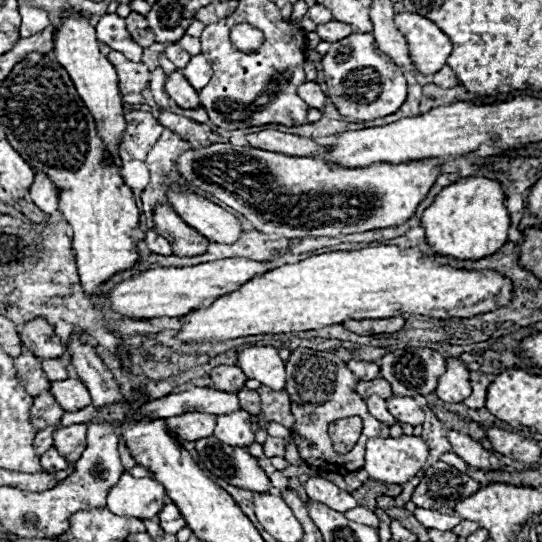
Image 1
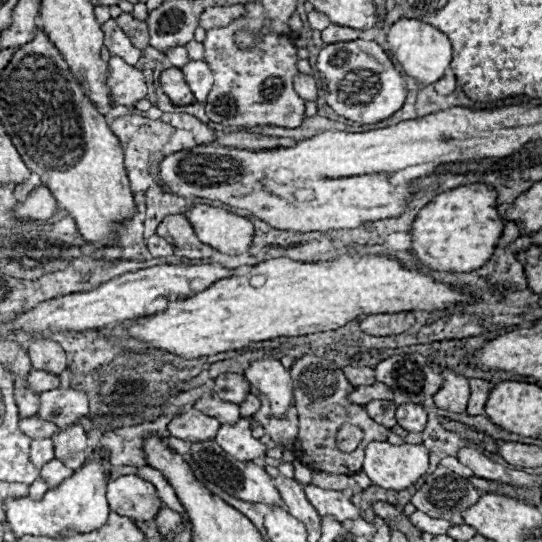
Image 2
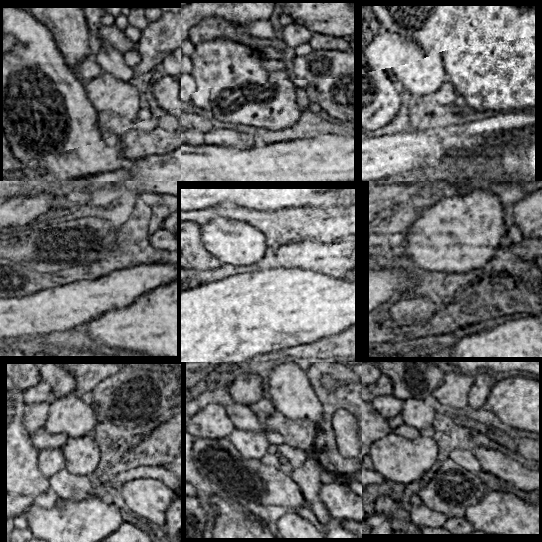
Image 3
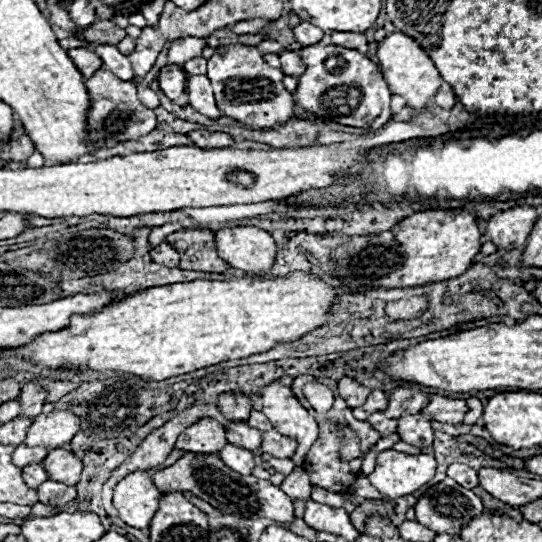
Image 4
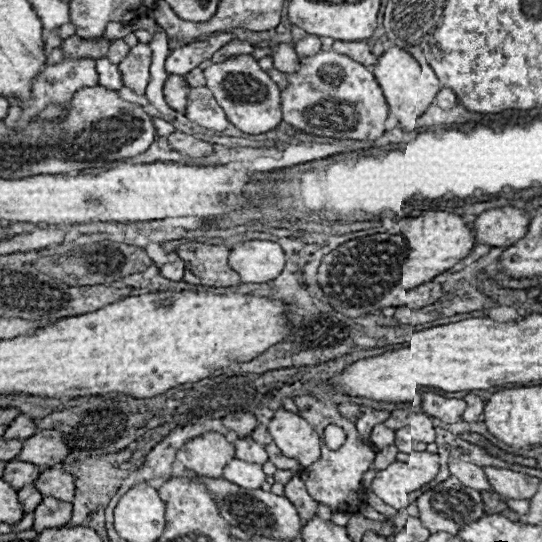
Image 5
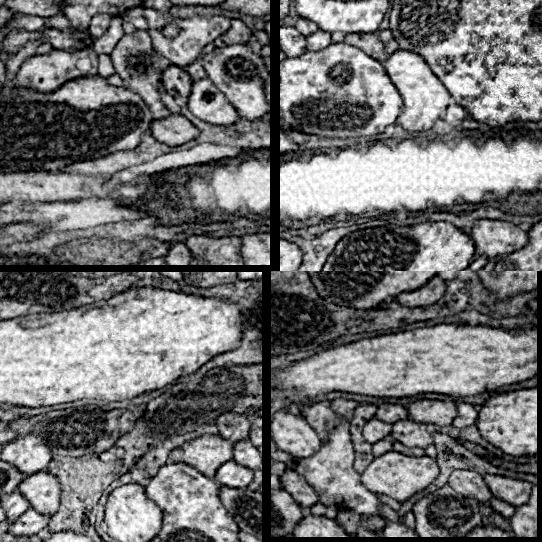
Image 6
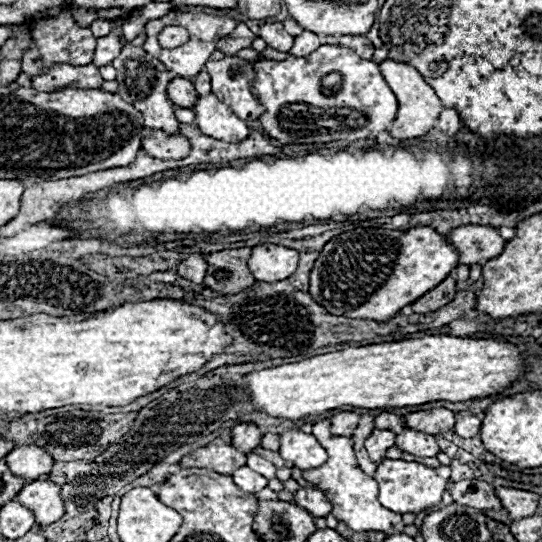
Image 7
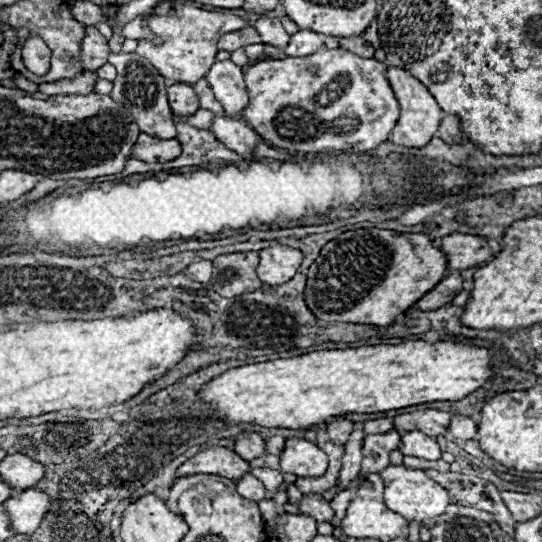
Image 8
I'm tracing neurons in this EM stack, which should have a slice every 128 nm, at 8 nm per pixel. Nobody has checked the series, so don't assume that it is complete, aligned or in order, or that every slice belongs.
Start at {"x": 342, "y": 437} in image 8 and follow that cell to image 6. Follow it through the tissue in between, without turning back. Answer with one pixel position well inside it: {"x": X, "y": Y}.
{"x": 344, "y": 408}

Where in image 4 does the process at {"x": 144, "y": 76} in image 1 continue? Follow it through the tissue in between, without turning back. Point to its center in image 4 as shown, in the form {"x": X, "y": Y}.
{"x": 127, "y": 120}

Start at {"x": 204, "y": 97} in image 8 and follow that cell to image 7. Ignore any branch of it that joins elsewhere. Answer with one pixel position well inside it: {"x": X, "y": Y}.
{"x": 203, "y": 85}

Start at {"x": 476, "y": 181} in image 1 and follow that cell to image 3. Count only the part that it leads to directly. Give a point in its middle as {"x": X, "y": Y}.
{"x": 457, "y": 235}

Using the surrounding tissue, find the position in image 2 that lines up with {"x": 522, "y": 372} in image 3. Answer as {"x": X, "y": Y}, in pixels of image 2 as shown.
{"x": 518, "y": 383}

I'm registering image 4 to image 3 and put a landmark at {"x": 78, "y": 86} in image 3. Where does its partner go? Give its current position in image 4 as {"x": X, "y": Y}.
{"x": 84, "y": 76}

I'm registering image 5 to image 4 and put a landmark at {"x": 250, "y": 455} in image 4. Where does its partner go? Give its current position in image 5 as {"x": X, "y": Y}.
{"x": 250, "y": 462}

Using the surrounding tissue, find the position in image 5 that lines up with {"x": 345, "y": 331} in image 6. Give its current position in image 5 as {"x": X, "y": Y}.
{"x": 351, "y": 344}

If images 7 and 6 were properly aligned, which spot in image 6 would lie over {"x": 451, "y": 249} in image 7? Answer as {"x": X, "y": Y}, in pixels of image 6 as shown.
{"x": 460, "y": 248}

